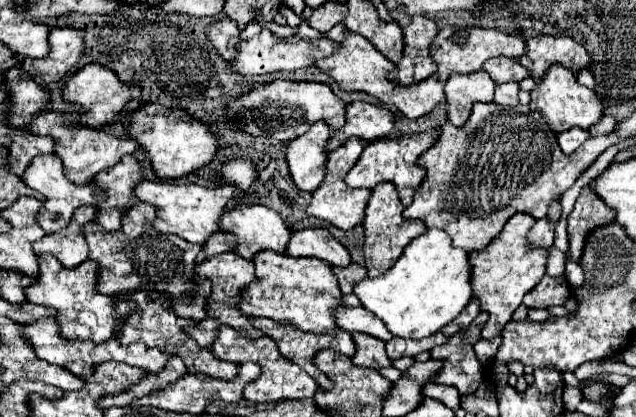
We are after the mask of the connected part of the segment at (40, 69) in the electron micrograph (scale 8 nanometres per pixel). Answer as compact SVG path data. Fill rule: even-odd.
M53 28L51 30L51 54L43 60L21 58L21 66L39 84L53 84L63 80L77 66L85 52L85 32L81 28Z

